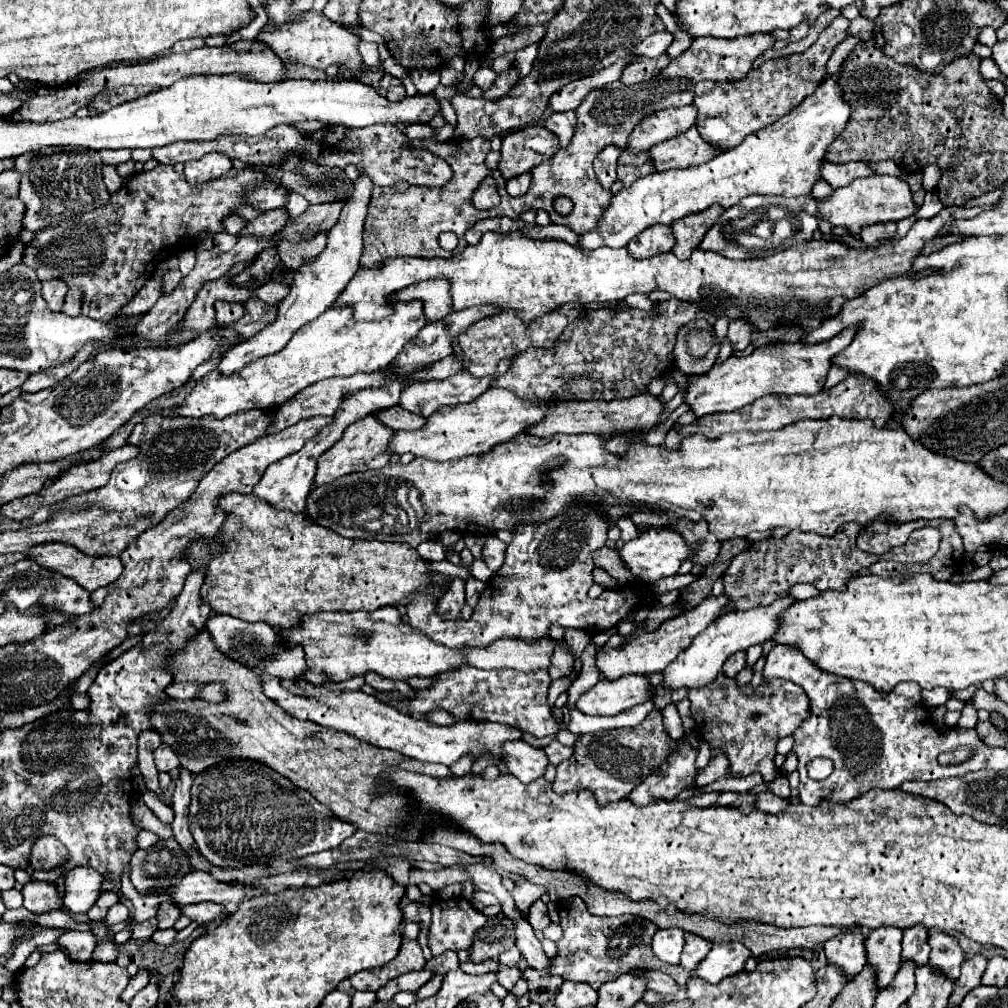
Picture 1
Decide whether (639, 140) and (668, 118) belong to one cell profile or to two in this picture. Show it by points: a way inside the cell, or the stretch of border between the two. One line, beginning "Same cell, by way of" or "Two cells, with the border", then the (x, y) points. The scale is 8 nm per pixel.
Same cell, by way of (648, 139)

